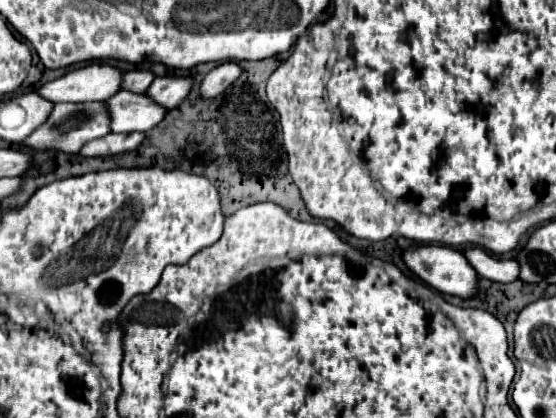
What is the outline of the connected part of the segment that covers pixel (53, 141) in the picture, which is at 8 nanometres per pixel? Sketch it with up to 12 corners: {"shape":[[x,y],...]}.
{"shape":[[102,101],[58,103],[24,141],[32,149],[78,153],[106,137]]}

